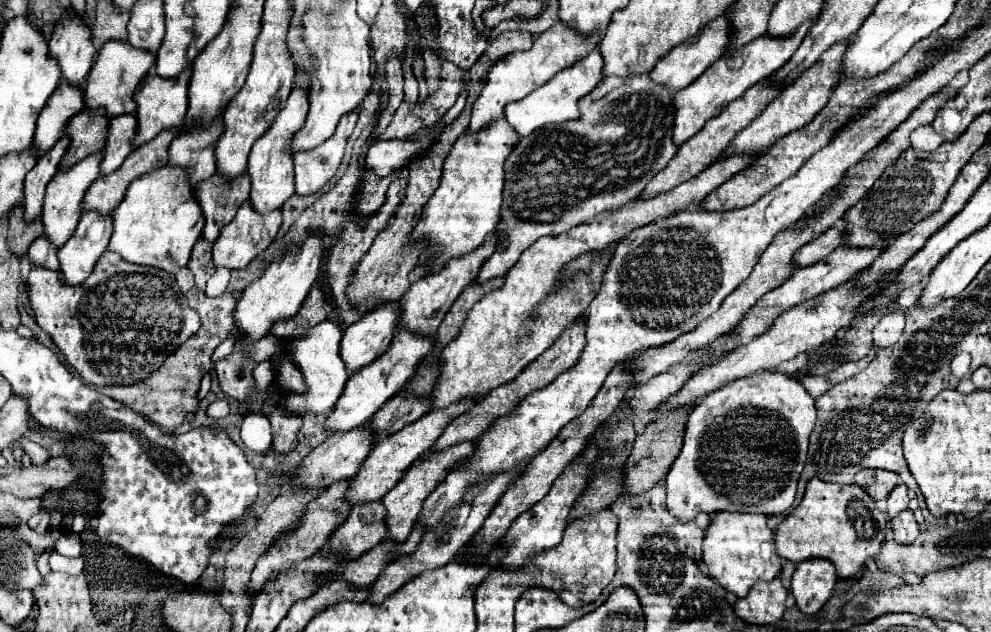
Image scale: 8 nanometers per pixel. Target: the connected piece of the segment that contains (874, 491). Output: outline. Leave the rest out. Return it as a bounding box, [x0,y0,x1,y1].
[855,470,901,500]

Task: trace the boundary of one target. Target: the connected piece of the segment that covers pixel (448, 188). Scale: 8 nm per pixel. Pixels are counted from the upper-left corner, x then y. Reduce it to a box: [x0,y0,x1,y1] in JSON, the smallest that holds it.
[413,118,519,272]

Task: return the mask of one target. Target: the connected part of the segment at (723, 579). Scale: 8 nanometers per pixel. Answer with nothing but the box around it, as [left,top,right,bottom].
[703,512,783,598]

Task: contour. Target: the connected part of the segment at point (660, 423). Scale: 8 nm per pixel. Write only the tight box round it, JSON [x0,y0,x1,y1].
[625,402,695,494]

